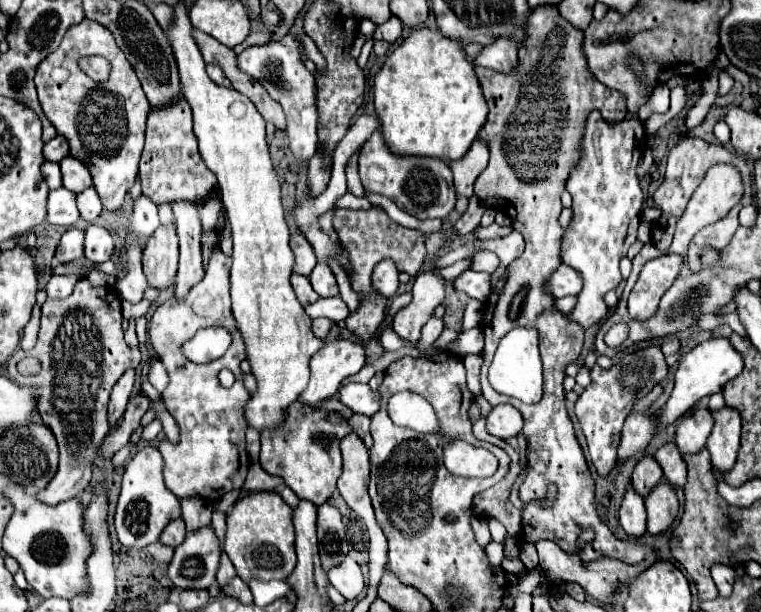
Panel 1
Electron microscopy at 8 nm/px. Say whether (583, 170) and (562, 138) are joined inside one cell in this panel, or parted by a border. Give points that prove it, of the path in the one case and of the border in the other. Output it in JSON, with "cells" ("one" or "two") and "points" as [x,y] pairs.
{"cells":"two","points":[[565,190],[565,184],[570,171],[579,157],[579,144],[584,132],[587,116],[593,110],[600,110],[601,113]]}

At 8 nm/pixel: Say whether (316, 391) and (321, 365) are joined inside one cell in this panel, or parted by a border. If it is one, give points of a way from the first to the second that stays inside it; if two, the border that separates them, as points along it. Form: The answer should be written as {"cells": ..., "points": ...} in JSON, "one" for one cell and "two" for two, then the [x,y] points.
{"cells":"one","points":[[321,379]]}

